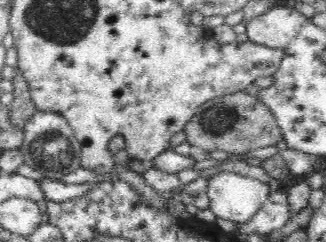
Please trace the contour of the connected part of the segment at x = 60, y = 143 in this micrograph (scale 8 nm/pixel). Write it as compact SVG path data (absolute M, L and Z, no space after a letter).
M37 110L24 129L24 139L20 150L26 165L43 175L61 178L65 174L74 173L80 166L80 153L82 153L80 147L80 142L76 141L74 130L71 129L64 117L56 113L38 112Z

